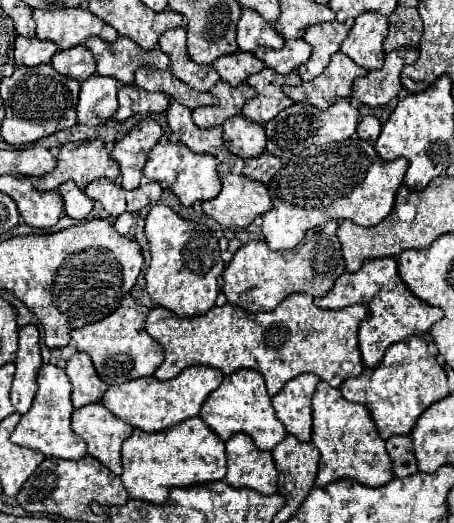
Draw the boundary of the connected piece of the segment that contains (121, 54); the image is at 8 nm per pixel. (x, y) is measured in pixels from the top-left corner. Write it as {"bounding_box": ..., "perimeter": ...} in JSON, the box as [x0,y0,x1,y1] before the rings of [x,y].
{"bounding_box":[85,37,169,85],"perimeter":[[[119,37],[115,43],[103,43],[103,39],[87,39],[85,47],[91,49],[91,53],[97,59],[97,75],[113,77],[121,85],[133,85],[133,73],[139,67],[155,67],[155,69],[167,69],[169,59],[159,49],[153,51],[139,51],[131,39]]]}

